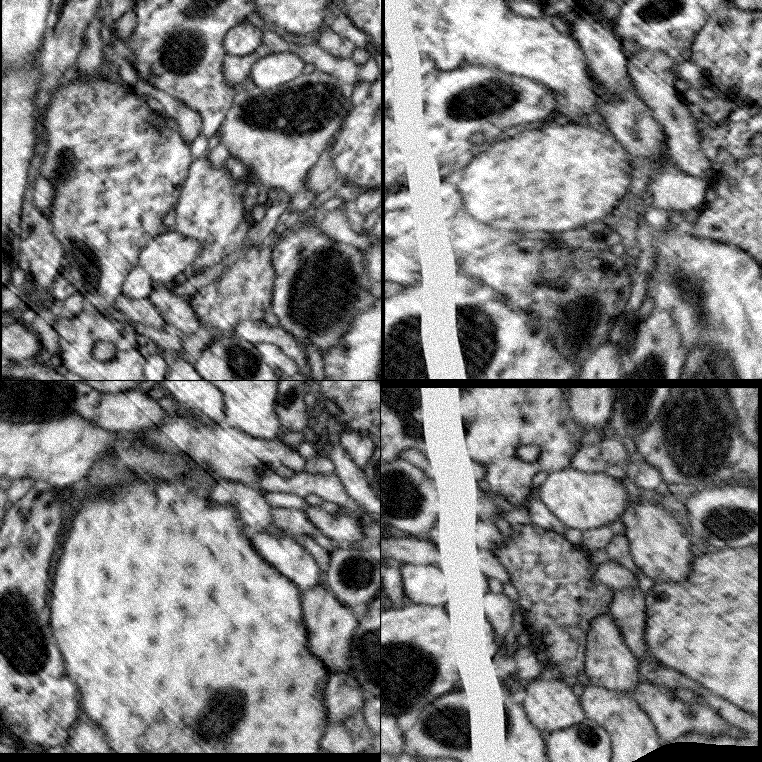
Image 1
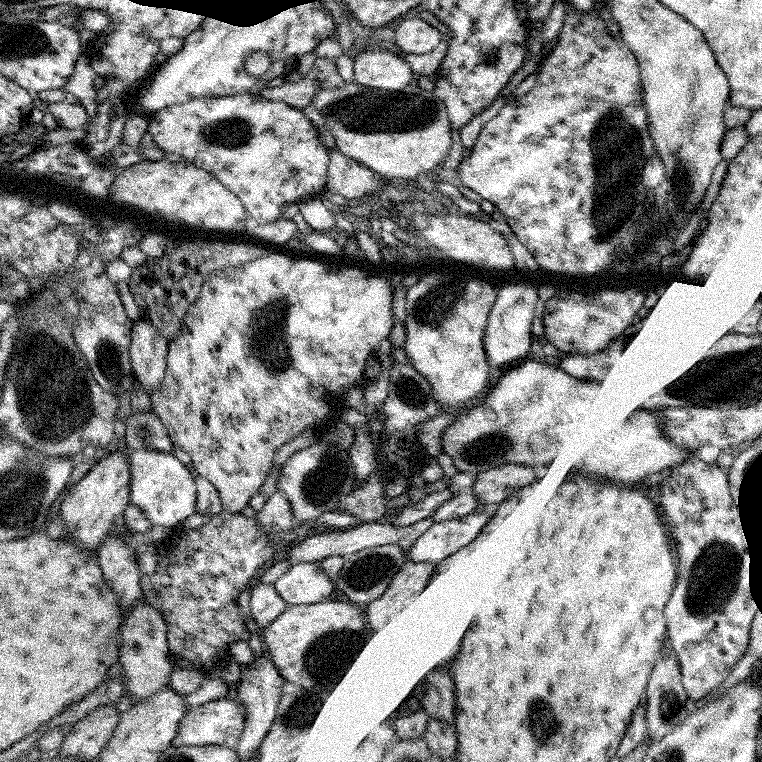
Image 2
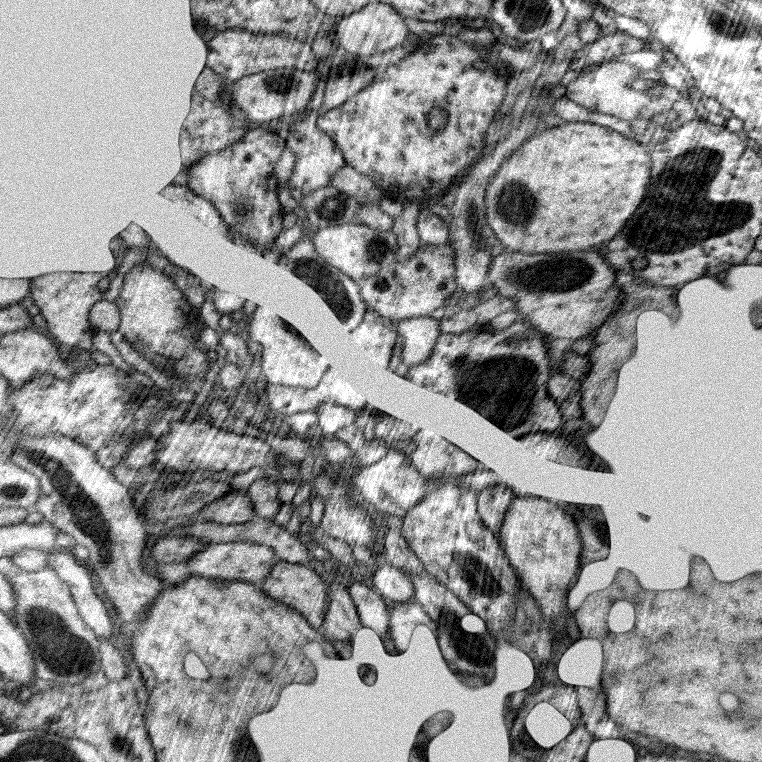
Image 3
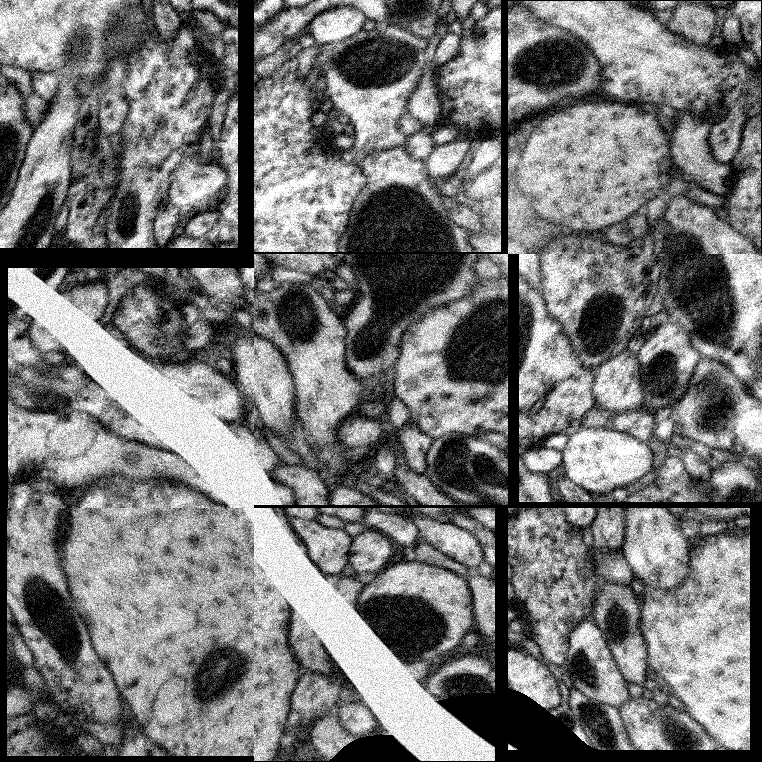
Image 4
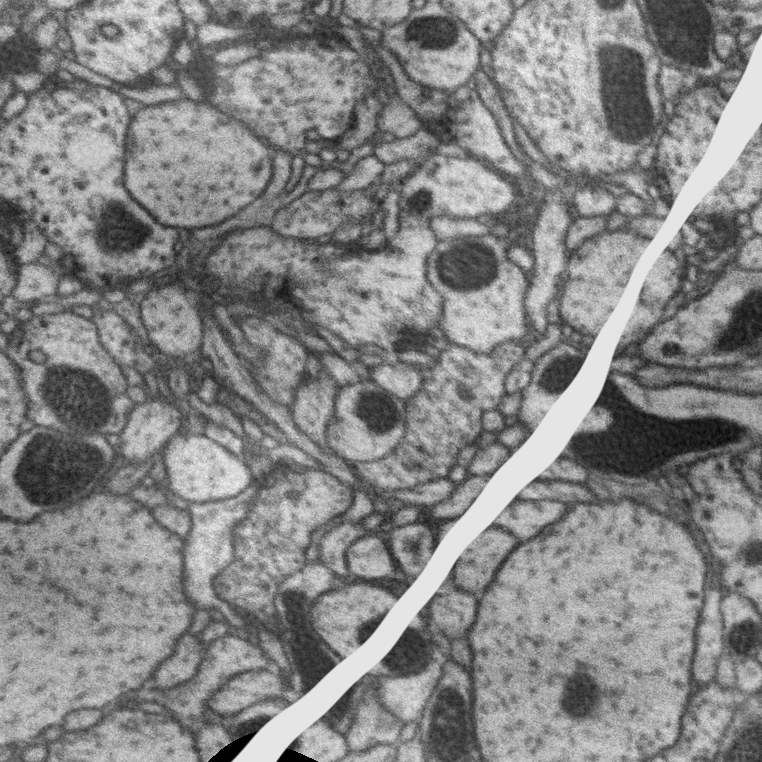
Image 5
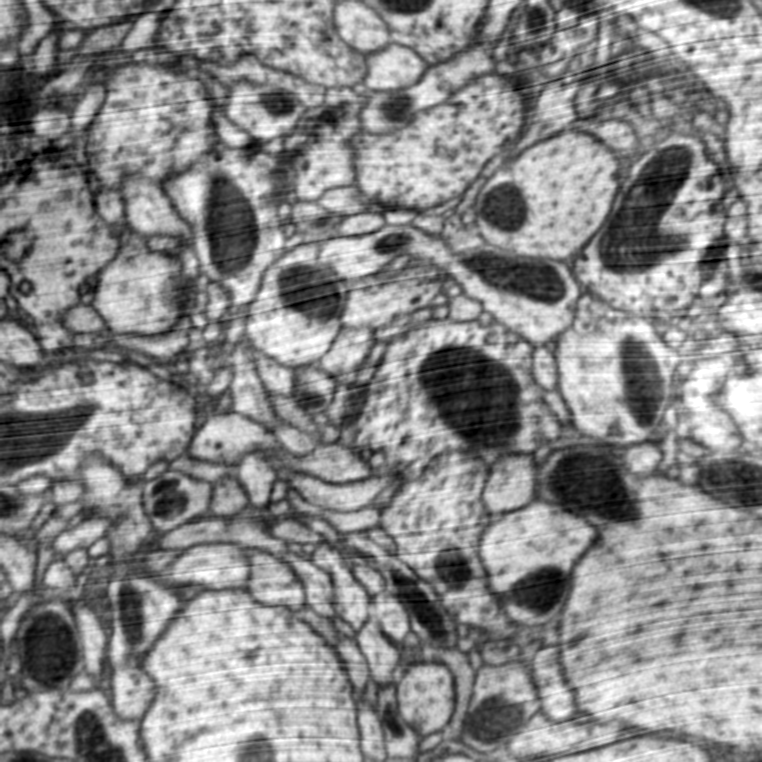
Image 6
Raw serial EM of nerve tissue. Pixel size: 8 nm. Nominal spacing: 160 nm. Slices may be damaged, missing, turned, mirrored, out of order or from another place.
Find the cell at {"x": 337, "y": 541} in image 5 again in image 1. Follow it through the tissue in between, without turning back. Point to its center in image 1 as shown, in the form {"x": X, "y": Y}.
{"x": 498, "y": 607}

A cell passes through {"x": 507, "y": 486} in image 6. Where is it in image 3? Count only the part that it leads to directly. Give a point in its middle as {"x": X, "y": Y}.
{"x": 491, "y": 504}

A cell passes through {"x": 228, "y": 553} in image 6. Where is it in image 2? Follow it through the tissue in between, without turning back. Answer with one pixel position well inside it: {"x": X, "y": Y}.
{"x": 443, "y": 539}

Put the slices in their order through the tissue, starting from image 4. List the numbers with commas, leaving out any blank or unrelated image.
4, 1, 2, 5, 3, 6

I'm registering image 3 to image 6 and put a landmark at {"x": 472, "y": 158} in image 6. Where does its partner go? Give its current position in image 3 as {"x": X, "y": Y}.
{"x": 464, "y": 134}

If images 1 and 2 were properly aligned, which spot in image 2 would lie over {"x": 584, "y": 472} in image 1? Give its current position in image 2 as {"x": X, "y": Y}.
{"x": 155, "y": 455}

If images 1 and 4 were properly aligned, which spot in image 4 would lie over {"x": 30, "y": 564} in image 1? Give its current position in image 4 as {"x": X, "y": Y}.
{"x": 48, "y": 540}

